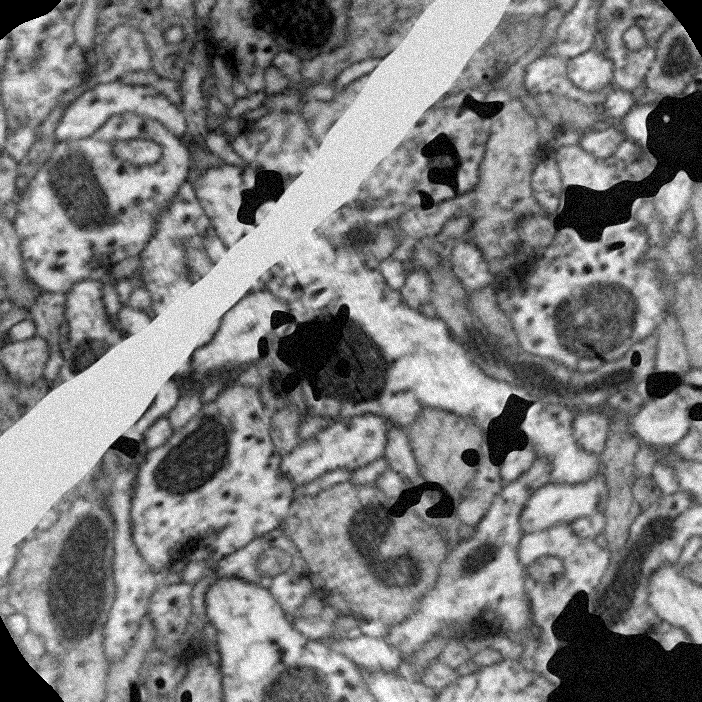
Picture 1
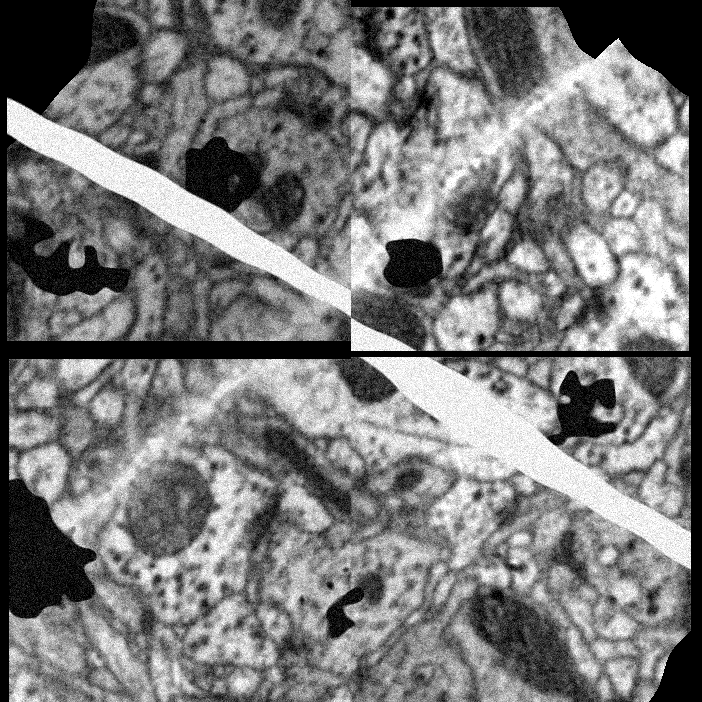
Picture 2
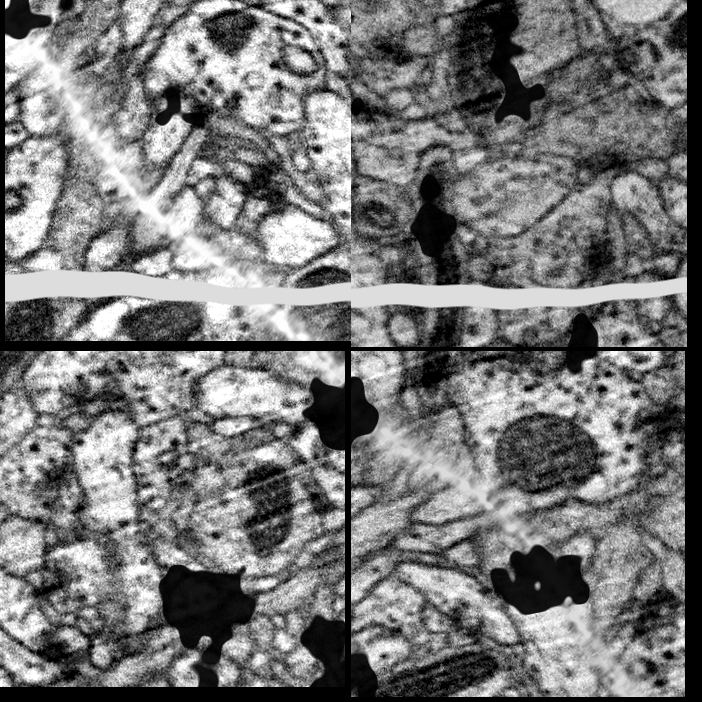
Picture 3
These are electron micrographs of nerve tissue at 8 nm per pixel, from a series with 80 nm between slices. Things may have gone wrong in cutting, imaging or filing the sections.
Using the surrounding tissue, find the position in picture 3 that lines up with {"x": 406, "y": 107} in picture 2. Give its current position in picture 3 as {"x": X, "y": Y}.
{"x": 99, "y": 413}

